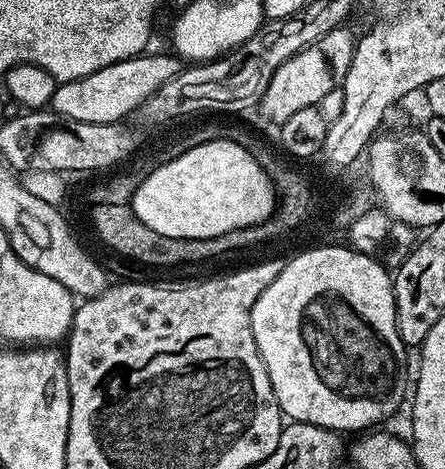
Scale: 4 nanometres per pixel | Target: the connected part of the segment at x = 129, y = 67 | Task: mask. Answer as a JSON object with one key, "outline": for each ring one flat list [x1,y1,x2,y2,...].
{"outline":[[172,53,166,55,132,55,129,59,115,61,87,77,75,81,58,83,49,102,54,116,71,121,91,121,92,123,120,123,128,120,128,115,136,112,171,77,181,72,183,63]]}

